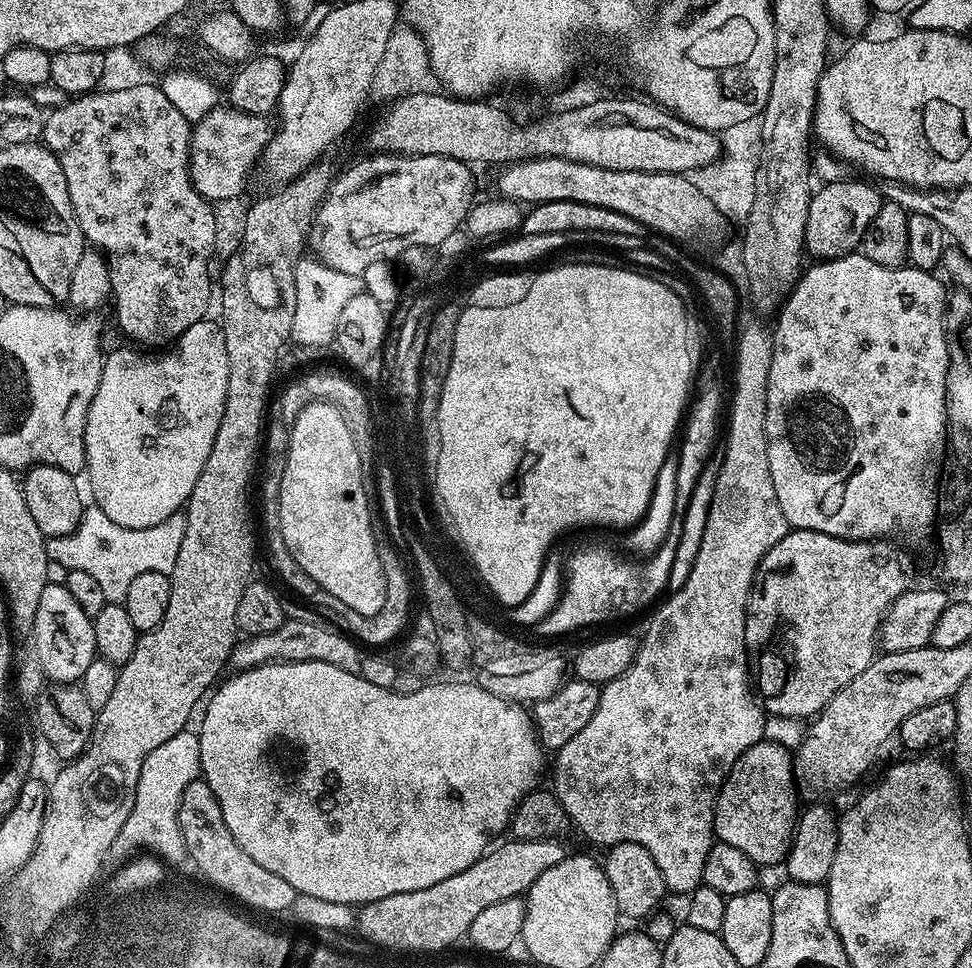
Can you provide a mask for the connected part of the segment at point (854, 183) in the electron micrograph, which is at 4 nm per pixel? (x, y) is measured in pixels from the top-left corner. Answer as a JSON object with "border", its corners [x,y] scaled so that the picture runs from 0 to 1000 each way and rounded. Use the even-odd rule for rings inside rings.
{"border":[[[880,184],[859,186],[844,192],[844,195],[841,193],[835,199],[829,221],[827,254],[830,263],[840,264],[835,267],[845,270],[857,269],[882,259],[888,253],[895,229],[899,229],[899,221],[903,221],[910,209],[900,189],[888,190]]]}

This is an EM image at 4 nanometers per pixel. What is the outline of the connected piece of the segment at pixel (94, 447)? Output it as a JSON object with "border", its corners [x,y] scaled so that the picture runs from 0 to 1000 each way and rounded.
{"border":[[[218,329],[200,333],[200,337],[188,343],[184,351],[180,352],[179,358],[173,362],[178,364],[173,364],[170,368],[151,368],[148,365],[151,363],[136,360],[123,360],[120,364],[110,365],[103,398],[95,412],[91,435],[86,438],[86,473],[91,496],[95,499],[97,521],[108,529],[113,539],[121,539],[121,543],[127,545],[146,548],[154,543],[163,543],[163,539],[182,532],[192,522],[200,506],[200,498],[204,498],[204,490],[208,490],[208,481],[212,481],[212,473],[216,473],[216,461],[220,461],[220,448],[224,448],[224,436],[228,436],[228,424],[233,419],[233,401],[237,390],[237,374],[233,364],[230,340],[223,332],[221,335]]]}

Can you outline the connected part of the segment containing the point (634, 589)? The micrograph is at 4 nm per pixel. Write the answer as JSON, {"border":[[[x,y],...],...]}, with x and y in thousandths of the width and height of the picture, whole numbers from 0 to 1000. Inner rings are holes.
{"border":[[[693,535],[687,544],[687,551],[682,561],[673,571],[667,575],[648,579],[626,566],[617,564],[599,564],[591,569],[578,583],[578,593],[581,599],[575,622],[562,636],[549,647],[549,653],[556,657],[576,657],[597,649],[605,649],[623,643],[630,643],[636,638],[642,638],[667,625],[669,625],[681,611],[686,608],[689,589],[695,574],[695,566],[701,554],[702,538]]]}

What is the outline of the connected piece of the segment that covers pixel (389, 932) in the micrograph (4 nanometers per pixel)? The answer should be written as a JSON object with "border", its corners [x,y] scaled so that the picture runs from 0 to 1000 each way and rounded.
{"border":[[[523,866],[515,876],[498,881],[488,895],[467,903],[438,919],[401,924],[401,928],[373,935],[368,942],[368,959],[383,975],[408,979],[412,983],[453,983],[480,968],[481,958],[508,932],[521,932],[526,926],[538,927],[566,895],[574,895],[586,883],[579,867],[532,868]]]}

